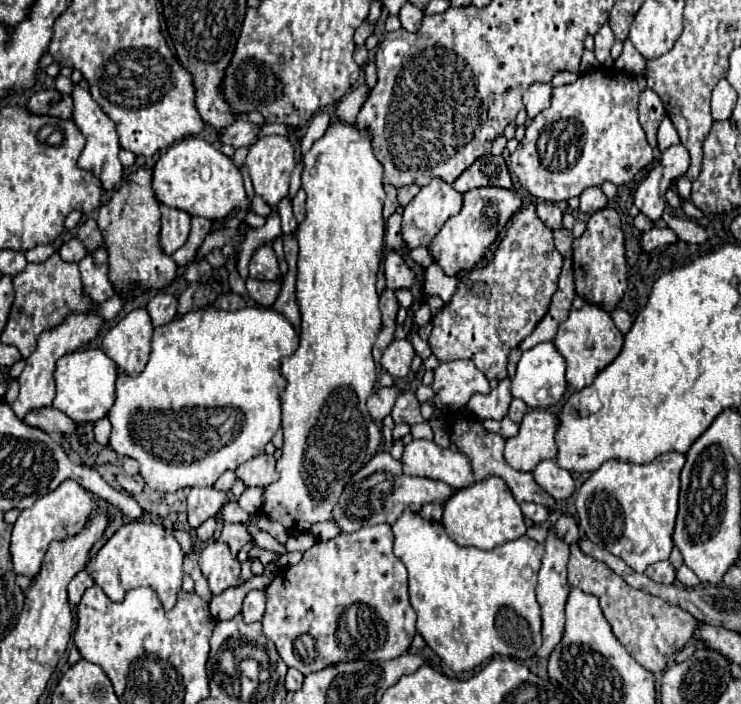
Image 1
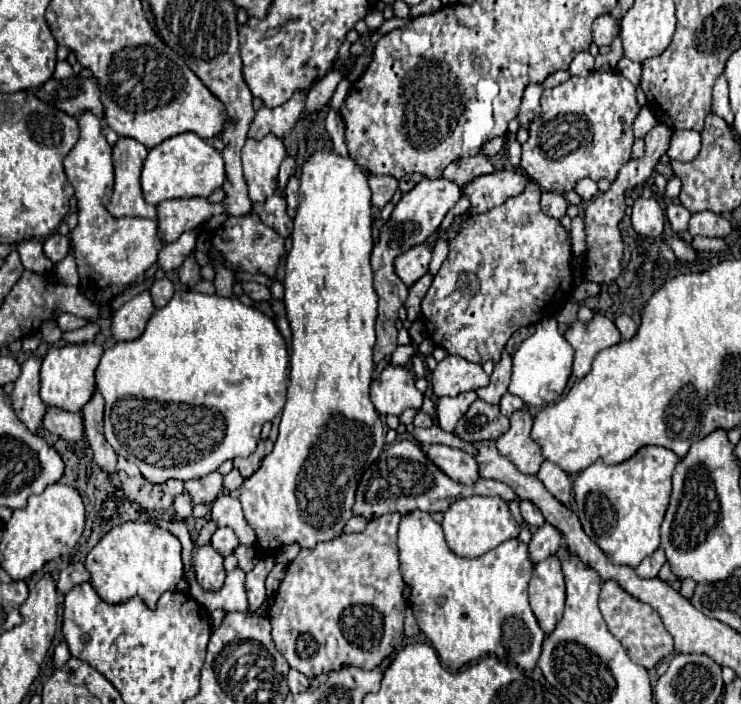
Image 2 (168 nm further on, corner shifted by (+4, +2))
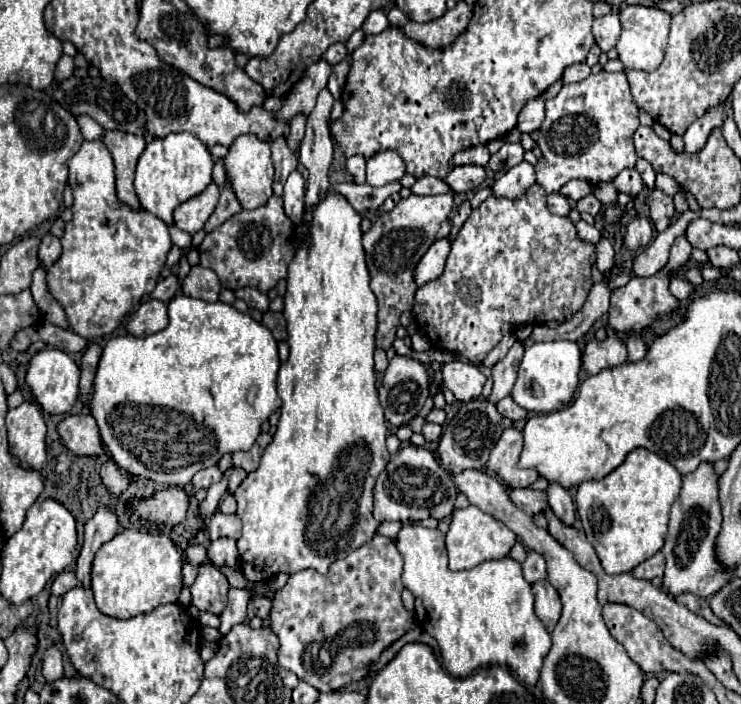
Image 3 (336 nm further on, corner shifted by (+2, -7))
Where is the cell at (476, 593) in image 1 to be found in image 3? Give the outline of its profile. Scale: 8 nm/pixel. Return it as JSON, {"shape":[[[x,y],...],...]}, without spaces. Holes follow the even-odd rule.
{"shape":[[[405,524],[405,526],[399,530],[395,542],[397,542],[397,550],[401,552],[401,556],[403,556],[403,560],[405,560],[405,566],[403,566],[403,586],[409,588],[409,590],[413,592],[413,596],[415,596],[415,618],[417,618],[419,626],[421,626],[429,636],[433,636],[433,638],[437,640],[439,650],[441,650],[441,658],[443,658],[443,666],[445,666],[445,670],[447,670],[451,676],[455,676],[455,678],[465,678],[465,676],[469,676],[473,670],[477,670],[477,668],[481,668],[481,666],[487,666],[487,664],[499,664],[499,666],[509,668],[509,670],[511,670],[519,680],[523,680],[525,684],[533,686],[533,684],[539,680],[539,670],[541,670],[543,658],[547,656],[547,652],[549,652],[549,648],[551,648],[551,638],[549,638],[549,632],[545,630],[545,626],[541,624],[541,620],[539,620],[539,618],[535,616],[535,612],[533,612],[531,584],[523,578],[521,564],[519,564],[517,560],[513,560],[511,556],[507,556],[507,558],[501,558],[501,560],[487,560],[487,562],[475,566],[473,570],[451,572],[451,570],[447,568],[445,534],[439,532],[437,528],[425,528],[425,526],[419,526],[419,524]]]}

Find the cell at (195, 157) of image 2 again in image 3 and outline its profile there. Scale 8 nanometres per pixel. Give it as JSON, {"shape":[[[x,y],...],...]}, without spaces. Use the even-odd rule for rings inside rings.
{"shape":[[[169,134],[165,138],[153,138],[137,162],[135,192],[141,206],[161,218],[167,224],[173,244],[183,250],[192,249],[192,236],[174,225],[173,210],[185,200],[201,194],[213,182],[213,158],[207,146],[193,134]]]}

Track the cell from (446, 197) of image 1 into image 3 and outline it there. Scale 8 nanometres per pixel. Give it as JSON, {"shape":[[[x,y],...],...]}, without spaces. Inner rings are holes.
{"shape":[[[451,192],[437,194],[437,196],[411,194],[409,198],[403,198],[391,212],[379,216],[373,228],[363,234],[367,268],[371,274],[371,290],[379,304],[377,348],[389,350],[393,346],[395,332],[399,326],[399,316],[403,310],[413,306],[413,296],[417,292],[417,286],[413,282],[413,270],[419,258],[437,240],[441,222],[445,222],[451,216],[451,208],[453,208]]]}

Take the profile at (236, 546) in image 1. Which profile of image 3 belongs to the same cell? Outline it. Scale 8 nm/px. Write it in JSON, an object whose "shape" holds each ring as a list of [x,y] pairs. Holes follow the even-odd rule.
{"shape":[[[221,538],[221,540],[211,542],[207,554],[209,554],[209,560],[219,568],[221,566],[237,566],[239,558],[241,558],[237,552],[235,540],[229,540],[229,538]]]}

